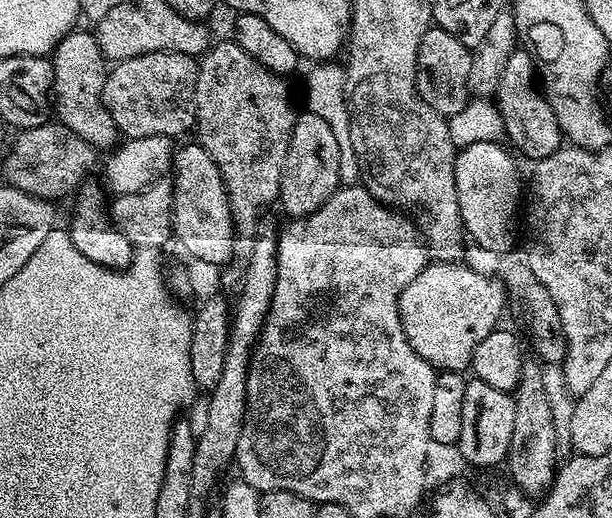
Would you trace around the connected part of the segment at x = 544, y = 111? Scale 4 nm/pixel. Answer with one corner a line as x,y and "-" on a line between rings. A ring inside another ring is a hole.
517,47
513,55
509,55
509,63
505,63
505,72
501,75
497,94
499,114
503,120
506,138
510,138
525,156
531,157
532,162
553,155
565,141
561,127
557,123
557,115
553,115
553,107
549,107
536,77
537,62
534,56
526,48

